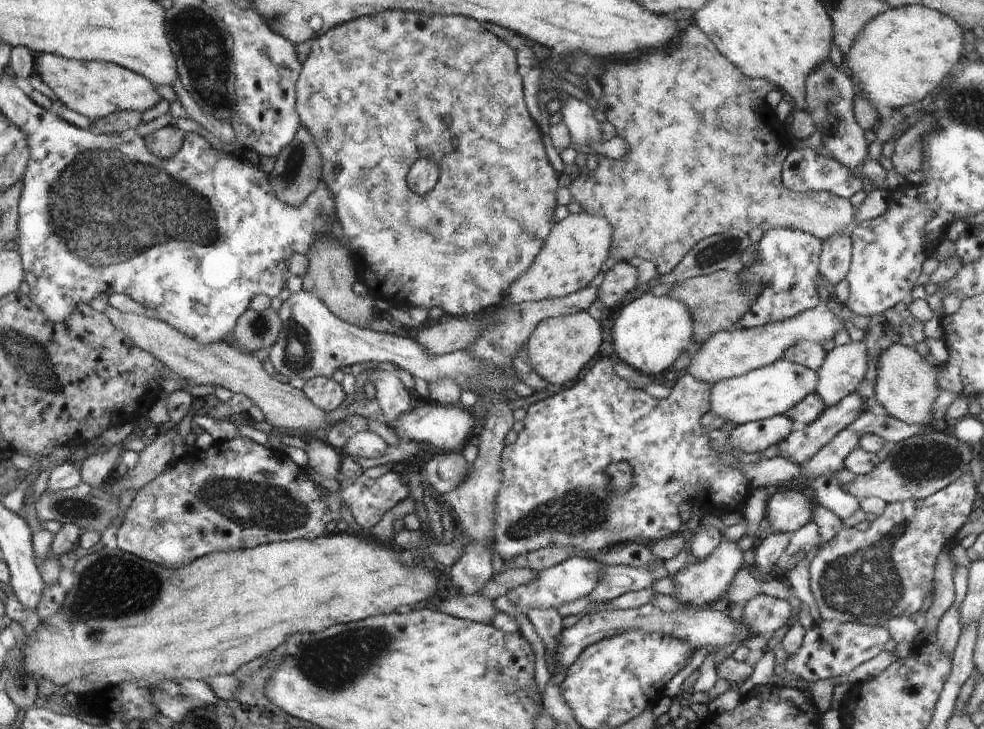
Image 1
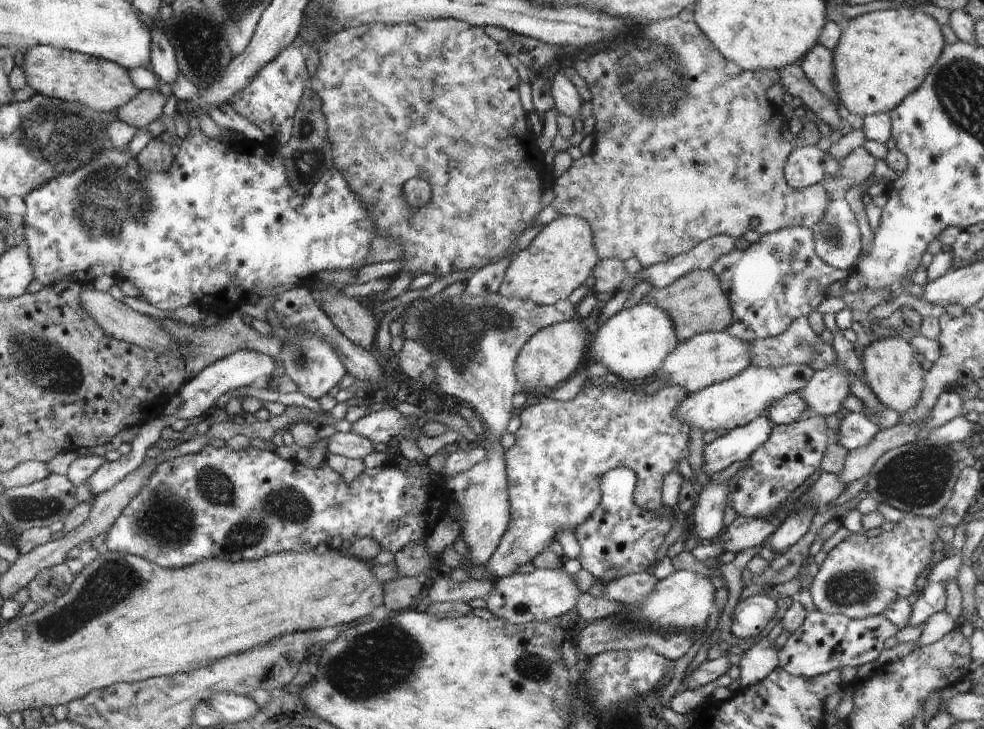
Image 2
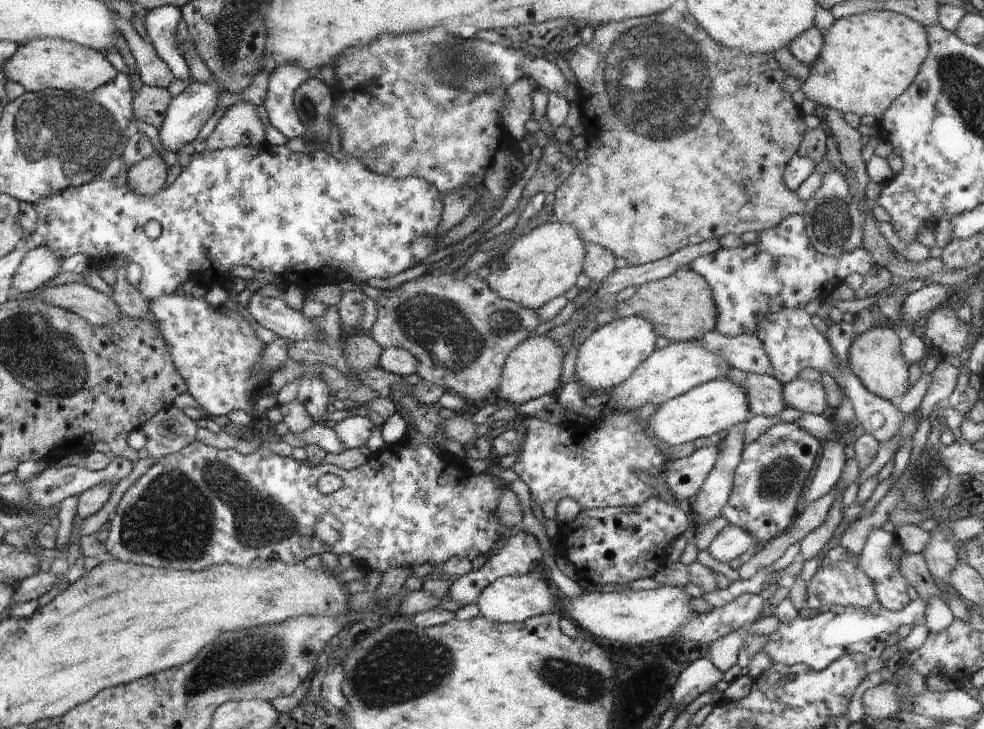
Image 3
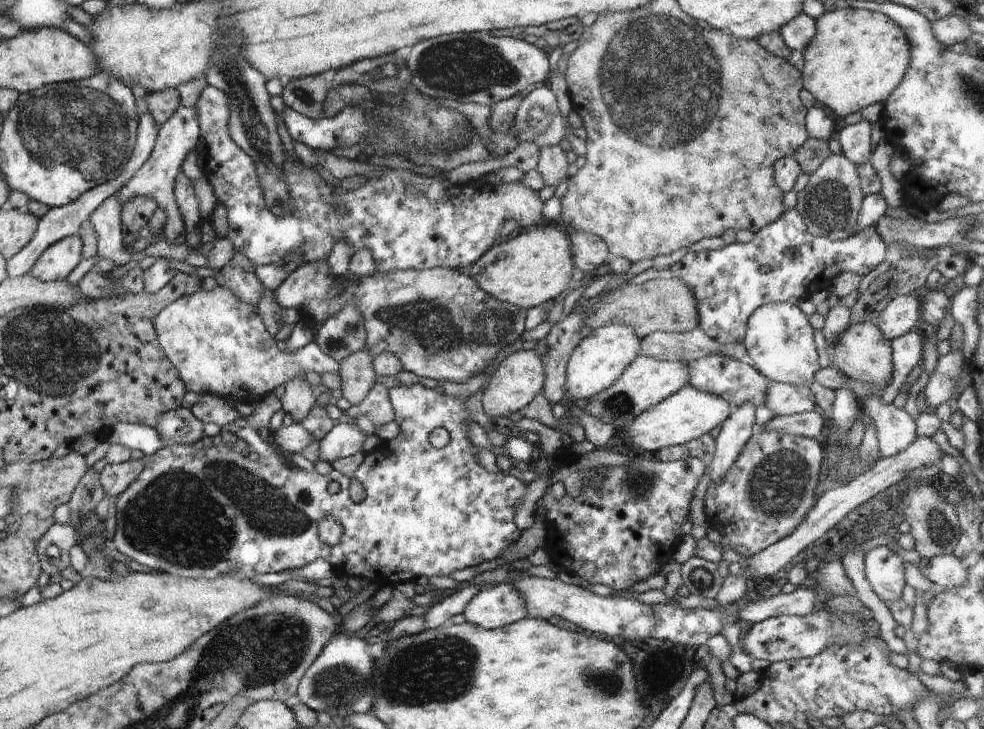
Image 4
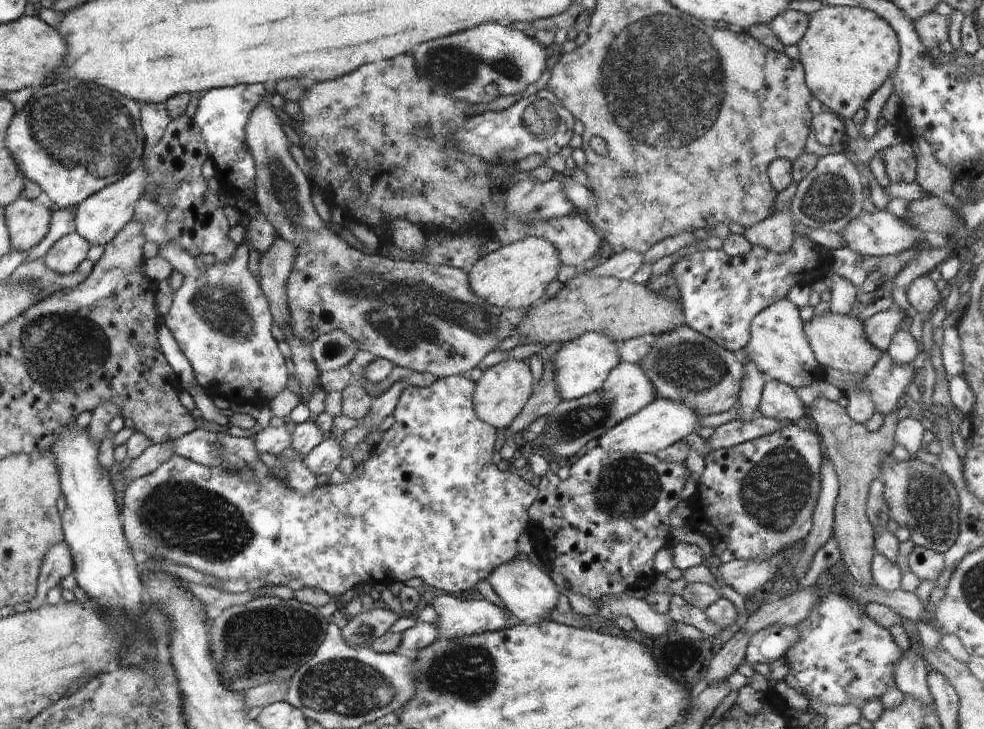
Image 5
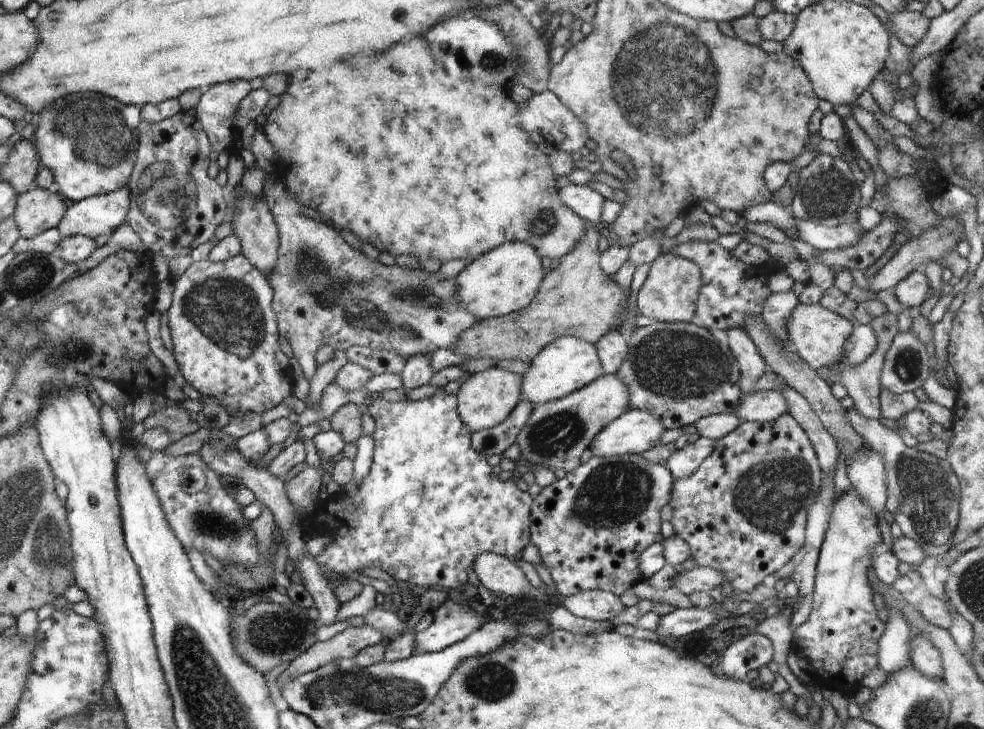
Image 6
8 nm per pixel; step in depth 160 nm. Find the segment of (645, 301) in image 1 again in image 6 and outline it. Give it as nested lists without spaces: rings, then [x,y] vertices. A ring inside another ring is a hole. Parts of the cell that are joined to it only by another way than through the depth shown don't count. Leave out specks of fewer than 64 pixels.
[[[566,335],[547,344],[531,360],[531,366],[521,374],[521,398],[535,407],[581,389],[602,375],[596,347],[588,341]]]

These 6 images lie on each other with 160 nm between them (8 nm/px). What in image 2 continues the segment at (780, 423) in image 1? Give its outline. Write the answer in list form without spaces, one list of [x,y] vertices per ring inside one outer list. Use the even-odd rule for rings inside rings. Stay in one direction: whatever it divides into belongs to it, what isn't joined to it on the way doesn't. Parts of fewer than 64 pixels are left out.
[[[762,415],[741,427],[736,427],[709,442],[703,448],[703,471],[712,476],[734,464],[736,460],[746,460],[752,452],[766,442],[770,436],[772,423]]]

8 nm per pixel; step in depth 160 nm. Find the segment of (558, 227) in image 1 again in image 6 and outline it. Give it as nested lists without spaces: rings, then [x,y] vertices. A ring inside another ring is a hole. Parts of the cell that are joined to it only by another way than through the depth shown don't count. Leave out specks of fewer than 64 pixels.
[[[522,241],[501,244],[475,258],[453,278],[457,300],[478,319],[498,318],[526,308],[545,277],[535,248]]]

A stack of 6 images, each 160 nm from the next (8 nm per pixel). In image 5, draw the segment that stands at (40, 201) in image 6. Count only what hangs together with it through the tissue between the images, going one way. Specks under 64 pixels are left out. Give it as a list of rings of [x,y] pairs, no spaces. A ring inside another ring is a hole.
[[[20,196],[5,206],[6,224],[12,249],[30,251],[50,231],[51,212],[34,199]]]

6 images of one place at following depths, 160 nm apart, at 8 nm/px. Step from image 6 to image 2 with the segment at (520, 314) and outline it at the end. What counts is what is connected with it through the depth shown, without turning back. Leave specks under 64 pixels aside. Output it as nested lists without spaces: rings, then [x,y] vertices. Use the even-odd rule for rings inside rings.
[[[693,270],[665,287],[652,287],[640,303],[650,303],[668,313],[675,326],[679,342],[691,339],[698,333],[725,331],[733,321],[731,304],[720,286],[717,276],[711,271]]]

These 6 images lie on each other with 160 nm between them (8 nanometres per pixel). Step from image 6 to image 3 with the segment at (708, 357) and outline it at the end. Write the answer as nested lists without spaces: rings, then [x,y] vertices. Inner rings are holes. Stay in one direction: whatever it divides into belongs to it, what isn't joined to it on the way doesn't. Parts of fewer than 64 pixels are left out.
[[[728,367],[726,378],[737,387],[743,388],[747,396],[749,417],[757,414],[776,416],[786,408],[782,398],[782,387],[772,374],[758,374]]]

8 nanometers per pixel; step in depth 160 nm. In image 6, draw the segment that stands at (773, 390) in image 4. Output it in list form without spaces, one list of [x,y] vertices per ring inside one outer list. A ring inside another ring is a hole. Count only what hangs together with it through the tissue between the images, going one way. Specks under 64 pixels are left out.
[[[761,390],[744,393],[735,414],[741,421],[770,422],[788,410],[785,398],[778,391]]]

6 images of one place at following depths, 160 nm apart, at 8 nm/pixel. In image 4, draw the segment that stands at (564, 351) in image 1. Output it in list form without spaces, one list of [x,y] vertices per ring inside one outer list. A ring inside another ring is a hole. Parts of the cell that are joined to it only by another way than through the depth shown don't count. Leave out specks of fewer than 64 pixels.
[[[534,349],[514,352],[501,361],[492,374],[488,386],[484,387],[481,399],[483,411],[501,426],[508,424],[502,423],[501,419],[518,410],[526,411],[530,408],[536,394],[543,390],[544,381],[544,365]]]

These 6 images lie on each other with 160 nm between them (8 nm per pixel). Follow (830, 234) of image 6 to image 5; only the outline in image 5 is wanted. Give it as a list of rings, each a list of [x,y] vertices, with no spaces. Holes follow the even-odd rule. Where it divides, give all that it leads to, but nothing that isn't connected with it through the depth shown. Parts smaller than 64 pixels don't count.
[[[864,211],[857,216],[846,228],[834,233],[834,236],[843,240],[843,246],[861,254],[863,257],[874,255],[882,257],[884,255],[894,255],[902,252],[904,249],[914,247],[913,244],[917,240],[924,238],[920,231],[916,231],[914,227],[909,227],[905,220],[900,220],[895,215],[887,211],[874,212],[874,214]]]

